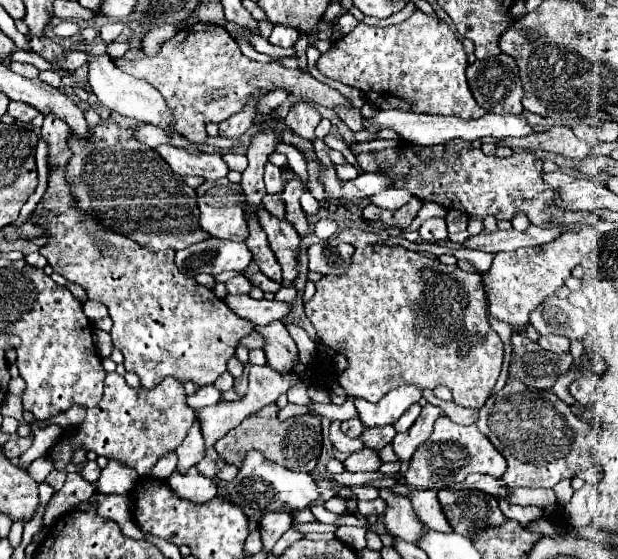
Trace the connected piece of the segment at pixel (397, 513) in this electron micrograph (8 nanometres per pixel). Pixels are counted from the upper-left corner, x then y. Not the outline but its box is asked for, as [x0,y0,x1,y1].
[379,490,425,542]

